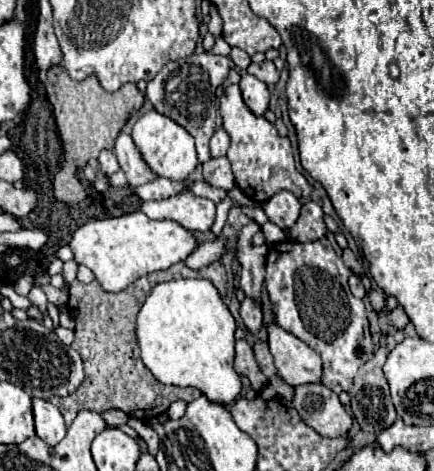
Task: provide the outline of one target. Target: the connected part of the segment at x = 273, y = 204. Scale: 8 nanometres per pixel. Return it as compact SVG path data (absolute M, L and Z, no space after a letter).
M280 190L268 202L264 202L264 212L276 226L292 228L300 216L300 206L300 200L292 192Z

